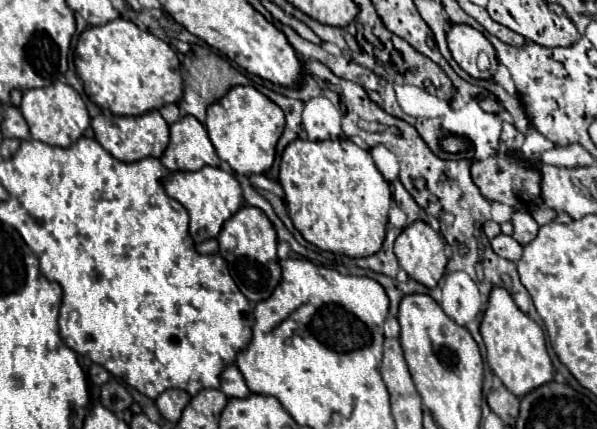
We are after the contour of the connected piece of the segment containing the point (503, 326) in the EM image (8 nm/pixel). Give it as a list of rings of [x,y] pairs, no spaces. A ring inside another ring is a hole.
[[[492,287],[488,307],[480,323],[480,333],[486,343],[488,365],[516,397],[522,397],[528,389],[536,389],[536,385],[544,385],[554,379],[554,367],[546,351],[544,331],[516,307],[512,295],[504,287]]]

